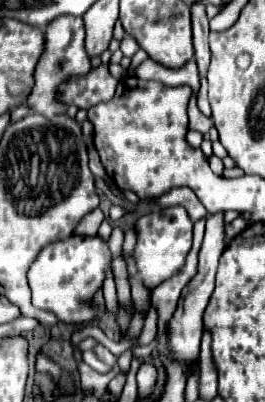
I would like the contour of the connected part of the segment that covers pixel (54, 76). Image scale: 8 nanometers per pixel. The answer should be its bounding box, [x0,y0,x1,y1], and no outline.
[27,16,91,116]

